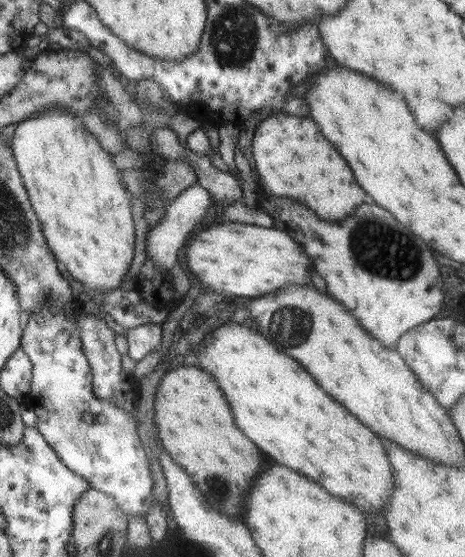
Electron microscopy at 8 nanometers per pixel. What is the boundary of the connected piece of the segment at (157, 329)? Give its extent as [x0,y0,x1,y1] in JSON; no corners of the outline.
[121,324,161,362]

